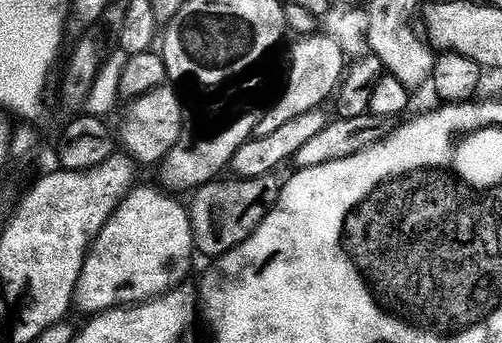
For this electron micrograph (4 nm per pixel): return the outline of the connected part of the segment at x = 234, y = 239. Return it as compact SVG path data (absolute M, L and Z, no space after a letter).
M271 174L251 180L219 178L201 185L193 193L194 205L191 203L188 208L197 247L201 250L203 248L212 258L217 258L245 242L278 202L280 180L276 177Z

